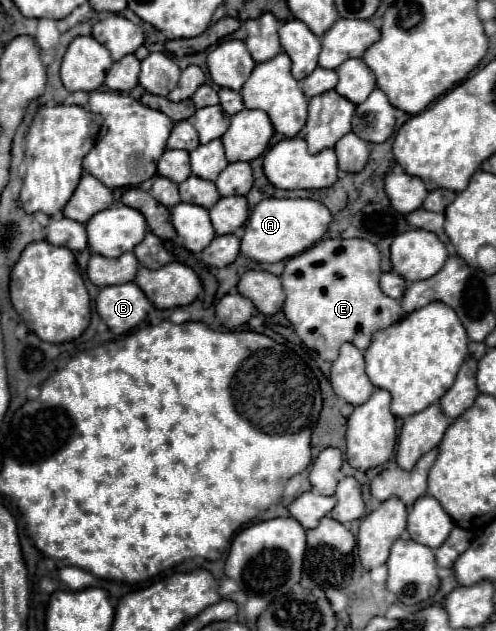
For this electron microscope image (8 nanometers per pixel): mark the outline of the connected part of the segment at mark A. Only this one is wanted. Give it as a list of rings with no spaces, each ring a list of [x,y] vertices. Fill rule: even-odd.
[[[263,199],[255,205],[245,223],[245,235],[241,239],[241,254],[259,263],[277,263],[303,253],[315,245],[327,231],[331,221],[329,209],[313,199]]]

